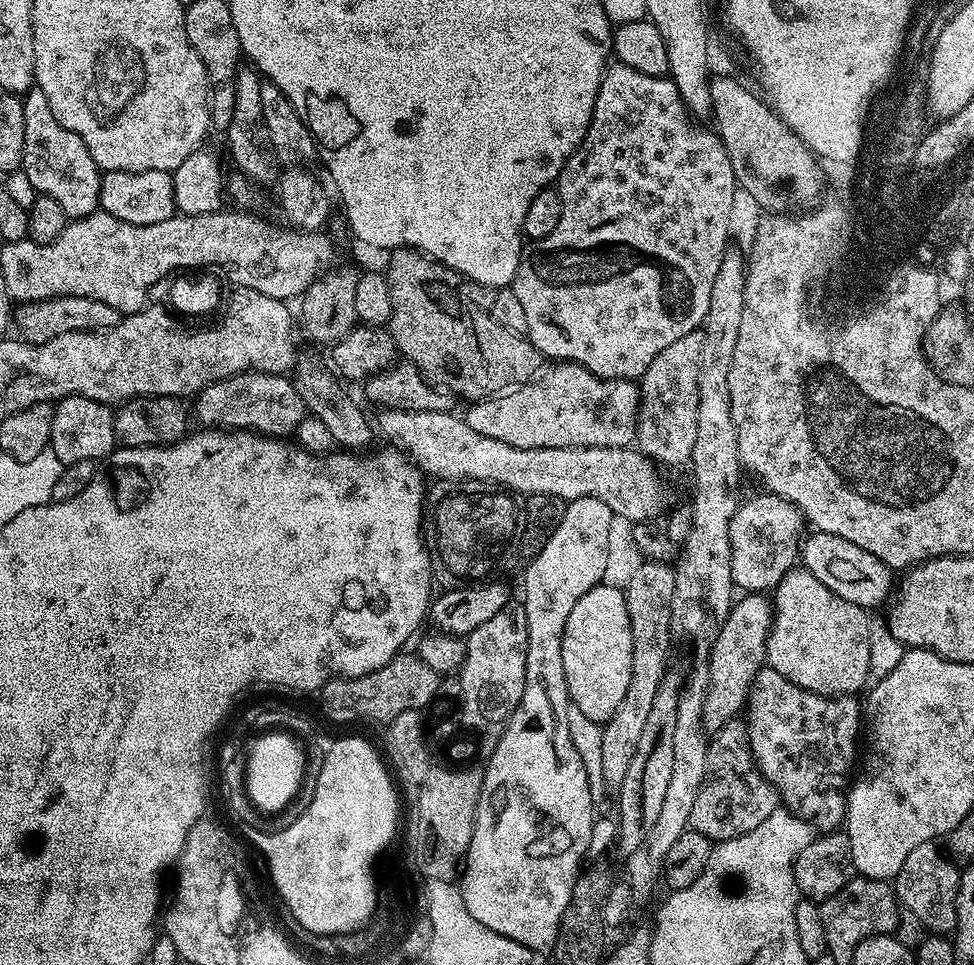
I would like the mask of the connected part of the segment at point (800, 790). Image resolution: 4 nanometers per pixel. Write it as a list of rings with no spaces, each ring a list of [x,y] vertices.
[[[767,666],[760,669],[748,691],[747,707],[750,712],[752,708],[752,717],[747,717],[746,727],[755,767],[775,786],[783,807],[807,820],[813,829],[820,828],[816,830],[821,833],[835,832],[844,822],[846,789],[853,775],[856,739],[862,736],[862,704],[856,699],[855,695],[833,698],[802,690],[794,686],[794,682],[782,678],[778,670]]]

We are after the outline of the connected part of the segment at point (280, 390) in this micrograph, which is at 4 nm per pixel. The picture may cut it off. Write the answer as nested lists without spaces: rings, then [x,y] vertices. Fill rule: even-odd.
[[[243,372],[242,374],[238,374],[237,376],[231,376],[230,378],[226,378],[225,380],[219,380],[218,382],[214,382],[210,386],[206,386],[198,395],[195,397],[194,403],[196,403],[196,412],[194,408],[194,416],[201,420],[201,425],[210,427],[210,428],[219,428],[221,430],[239,430],[242,432],[254,432],[261,436],[271,436],[273,438],[288,438],[293,435],[296,431],[296,427],[298,426],[298,422],[302,422],[302,418],[306,415],[306,409],[304,407],[304,403],[302,402],[302,398],[298,394],[298,390],[296,389],[295,383],[287,375],[283,376],[275,376],[274,374],[270,374],[269,372]]]

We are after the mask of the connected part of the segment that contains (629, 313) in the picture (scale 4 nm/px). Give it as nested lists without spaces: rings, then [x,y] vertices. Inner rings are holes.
[[[619,62],[609,63],[604,69],[588,133],[560,172],[558,191],[562,198],[562,218],[558,218],[557,228],[546,234],[546,238],[525,243],[524,249],[520,251],[518,270],[510,285],[514,294],[518,294],[526,314],[526,338],[539,350],[541,357],[548,359],[549,356],[552,362],[580,364],[595,376],[607,380],[636,382],[644,375],[646,366],[650,366],[650,362],[654,362],[654,358],[658,358],[666,346],[678,342],[682,334],[690,334],[703,325],[710,310],[710,290],[714,290],[714,278],[718,275],[722,258],[730,244],[728,223],[732,220],[738,185],[734,166],[730,166],[730,154],[726,154],[726,146],[720,137],[715,131],[695,128],[691,122],[690,113],[678,94],[678,86],[668,76],[638,74],[638,70],[630,70],[630,66]]]

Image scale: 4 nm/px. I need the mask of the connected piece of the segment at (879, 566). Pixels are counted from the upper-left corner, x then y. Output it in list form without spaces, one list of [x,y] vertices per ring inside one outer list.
[[[813,531],[805,535],[798,560],[807,572],[814,574],[814,578],[822,582],[822,586],[830,586],[834,594],[846,598],[846,602],[854,602],[854,606],[859,608],[873,610],[872,608],[878,607],[884,599],[887,601],[893,595],[893,569],[878,558],[874,558],[870,550],[862,550],[862,546],[854,546],[854,542],[846,542],[846,538],[838,538],[838,534]]]

